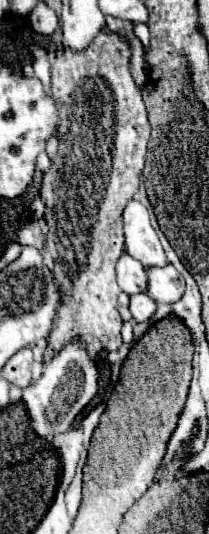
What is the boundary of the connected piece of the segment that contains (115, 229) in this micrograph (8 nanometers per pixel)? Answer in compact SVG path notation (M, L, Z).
M100 32L92 44L80 52L62 48L52 64L52 94L60 100L60 128L58 128L58 156L44 174L40 196L46 200L48 248L54 256L54 274L60 290L66 294L60 306L56 328L52 330L52 350L46 358L56 354L68 340L80 334L92 356L100 350L118 350L122 346L120 328L122 316L118 312L120 286L116 282L116 262L124 250L122 212L140 188L140 174L146 162L146 146L150 140L150 124L138 86L130 72L132 48L118 32Z

